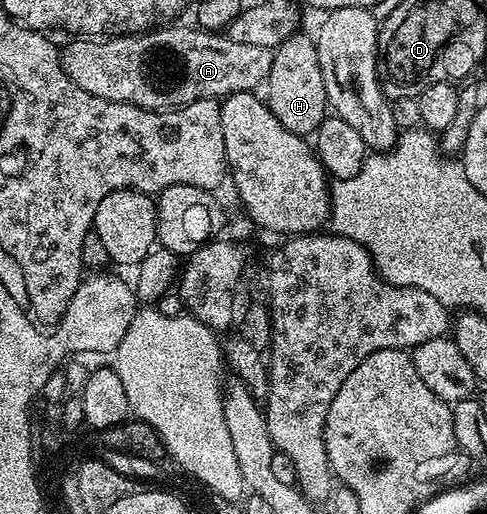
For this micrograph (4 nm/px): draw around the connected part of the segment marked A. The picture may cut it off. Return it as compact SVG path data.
M170 25L141 34L123 34L105 39L73 38L69 40L72 42L68 46L61 48L60 66L72 82L92 95L98 95L107 101L126 102L142 109L157 111L188 105L200 98L219 100L230 94L253 92L266 81L271 69L273 50L237 43L224 33L211 33L193 26L178 26Z

